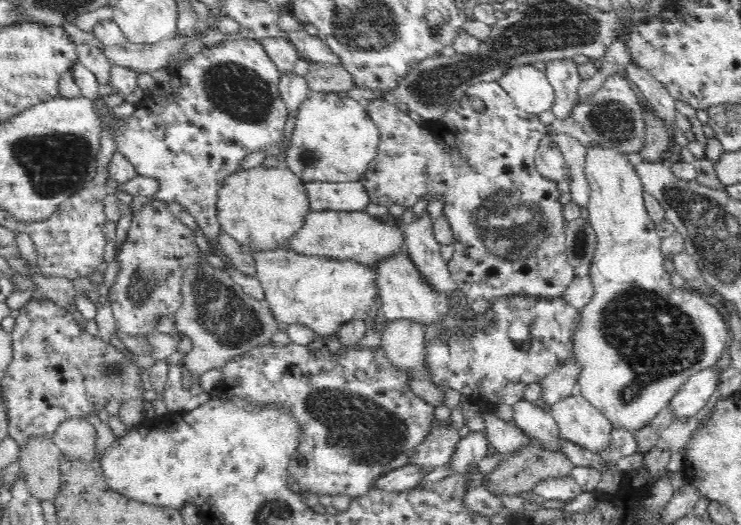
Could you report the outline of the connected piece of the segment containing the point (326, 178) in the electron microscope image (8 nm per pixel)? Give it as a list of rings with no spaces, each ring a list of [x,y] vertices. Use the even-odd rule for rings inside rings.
[[[307,86],[306,96],[302,100],[302,104],[299,106],[299,110],[295,115],[294,128],[292,132],[292,138],[290,138],[290,146],[285,150],[287,167],[290,169],[296,177],[301,178],[305,183],[309,182],[354,182],[359,180],[366,172],[367,166],[375,159],[378,152],[378,147],[381,142],[381,130],[376,126],[373,118],[370,116],[369,110],[365,105],[358,101],[356,98],[352,98],[350,94],[345,94],[342,91],[334,90],[317,90],[316,87]]]

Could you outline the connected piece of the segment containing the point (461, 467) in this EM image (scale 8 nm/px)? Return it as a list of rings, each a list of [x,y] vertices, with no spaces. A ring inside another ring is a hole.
[[[484,430],[470,431],[467,436],[460,439],[451,460],[451,467],[455,473],[470,472],[471,465],[478,464],[482,458],[486,458],[490,443]]]

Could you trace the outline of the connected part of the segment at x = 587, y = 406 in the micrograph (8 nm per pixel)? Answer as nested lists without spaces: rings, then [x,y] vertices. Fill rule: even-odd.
[[[582,394],[559,399],[549,412],[564,438],[594,452],[608,444],[613,426]]]

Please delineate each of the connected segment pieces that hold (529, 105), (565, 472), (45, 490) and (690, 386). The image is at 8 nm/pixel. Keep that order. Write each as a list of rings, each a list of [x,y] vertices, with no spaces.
[[[523,64],[510,68],[504,76],[498,79],[504,90],[514,99],[515,105],[528,114],[539,115],[541,112],[551,110],[555,103],[555,90],[550,84],[545,72],[531,64]]]
[[[532,445],[524,450],[514,452],[511,455],[502,455],[502,462],[487,475],[491,482],[488,489],[498,495],[501,492],[520,494],[523,491],[530,491],[534,484],[551,477],[566,477],[571,475],[575,468],[573,462],[560,450],[550,450],[543,445]]]
[[[34,440],[30,441],[25,448],[20,447],[18,463],[26,473],[29,491],[40,502],[43,500],[55,500],[62,487],[62,473],[60,469],[61,458],[58,447],[53,441]]]
[[[716,362],[704,370],[691,374],[670,402],[675,417],[695,416],[719,389],[720,383],[720,368],[716,366]]]

